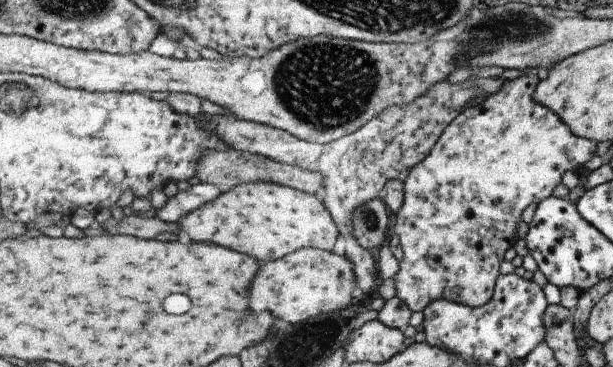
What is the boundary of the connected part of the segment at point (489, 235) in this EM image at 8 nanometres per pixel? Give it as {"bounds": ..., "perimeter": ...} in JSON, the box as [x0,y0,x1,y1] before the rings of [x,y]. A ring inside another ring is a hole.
{"bounds":[395,69,596,311],"perimeter":[[[524,69],[522,75],[514,80],[506,80],[502,85],[502,89],[498,89],[496,93],[488,96],[481,105],[470,106],[462,112],[454,125],[450,125],[450,129],[446,129],[446,137],[442,137],[442,141],[438,142],[438,149],[434,149],[434,153],[430,153],[430,157],[426,156],[426,161],[422,160],[416,168],[410,172],[410,177],[406,183],[406,201],[402,209],[396,214],[397,220],[395,231],[401,240],[403,248],[403,260],[401,261],[401,270],[395,277],[395,285],[397,286],[397,296],[402,297],[412,311],[423,311],[430,303],[436,300],[446,299],[448,301],[456,301],[470,305],[470,307],[480,307],[487,301],[490,301],[494,293],[496,280],[501,274],[499,267],[504,259],[504,253],[515,245],[518,240],[517,231],[518,223],[522,221],[522,211],[531,203],[537,205],[544,201],[547,197],[552,196],[552,191],[561,183],[562,175],[566,171],[580,172],[583,166],[590,161],[592,155],[596,154],[596,142],[590,141],[583,137],[576,137],[574,133],[566,127],[563,121],[557,115],[554,115],[550,109],[538,105],[534,101],[533,93],[540,81],[538,77],[538,69]]]}

